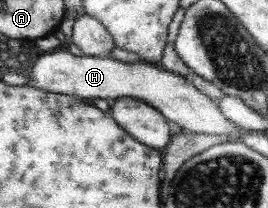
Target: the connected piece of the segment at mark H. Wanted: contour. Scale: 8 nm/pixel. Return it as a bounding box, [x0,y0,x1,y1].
[25,51,243,137]

